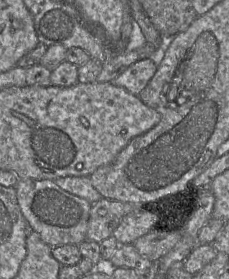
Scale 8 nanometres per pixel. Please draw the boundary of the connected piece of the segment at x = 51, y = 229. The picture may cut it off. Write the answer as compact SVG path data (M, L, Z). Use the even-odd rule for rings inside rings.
M19 179L16 186L19 207L29 229L39 234L50 247L59 245L79 245L86 240L88 220L92 204L73 195L55 184L53 180Z

